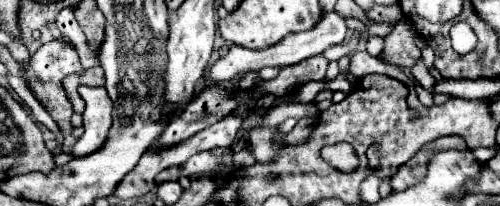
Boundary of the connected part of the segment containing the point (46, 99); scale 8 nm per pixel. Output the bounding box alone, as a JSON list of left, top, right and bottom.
[27,40,83,136]

